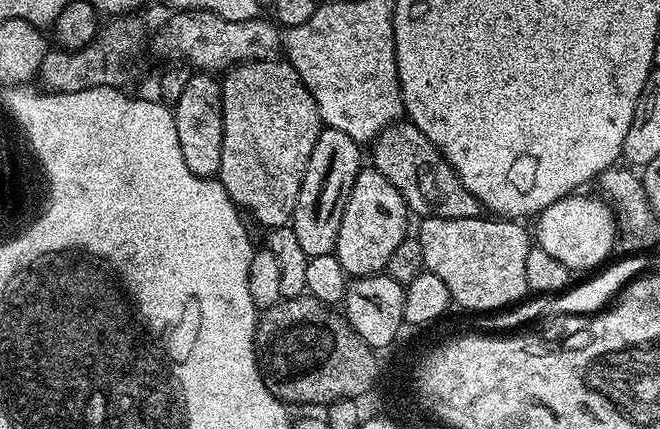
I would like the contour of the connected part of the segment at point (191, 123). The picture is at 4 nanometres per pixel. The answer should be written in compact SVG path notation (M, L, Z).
M194 72L174 104L175 129L186 166L199 176L215 177L220 170L222 148L219 81L211 73Z

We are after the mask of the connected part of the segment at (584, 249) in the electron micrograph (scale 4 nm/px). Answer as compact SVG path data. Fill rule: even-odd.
M573 194L562 198L546 206L546 210L539 212L534 220L535 243L546 250L546 254L558 258L558 262L562 262L573 273L584 272L587 268L599 269L608 260L606 258L616 244L616 232L618 233L618 225L611 208L595 195L584 195Z

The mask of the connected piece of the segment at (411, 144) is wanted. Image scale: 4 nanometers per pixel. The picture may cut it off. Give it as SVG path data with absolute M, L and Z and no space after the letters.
M411 122L391 124L382 134L371 141L371 167L378 169L390 182L394 182L394 190L402 194L409 213L413 217L423 218L437 216L438 218L474 218L481 215L482 209L478 198L470 194L460 185L458 174L444 160L439 152Z

